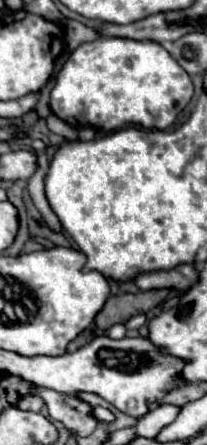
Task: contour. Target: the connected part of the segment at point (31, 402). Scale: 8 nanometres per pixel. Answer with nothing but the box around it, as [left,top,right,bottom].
[17,396,44,413]

